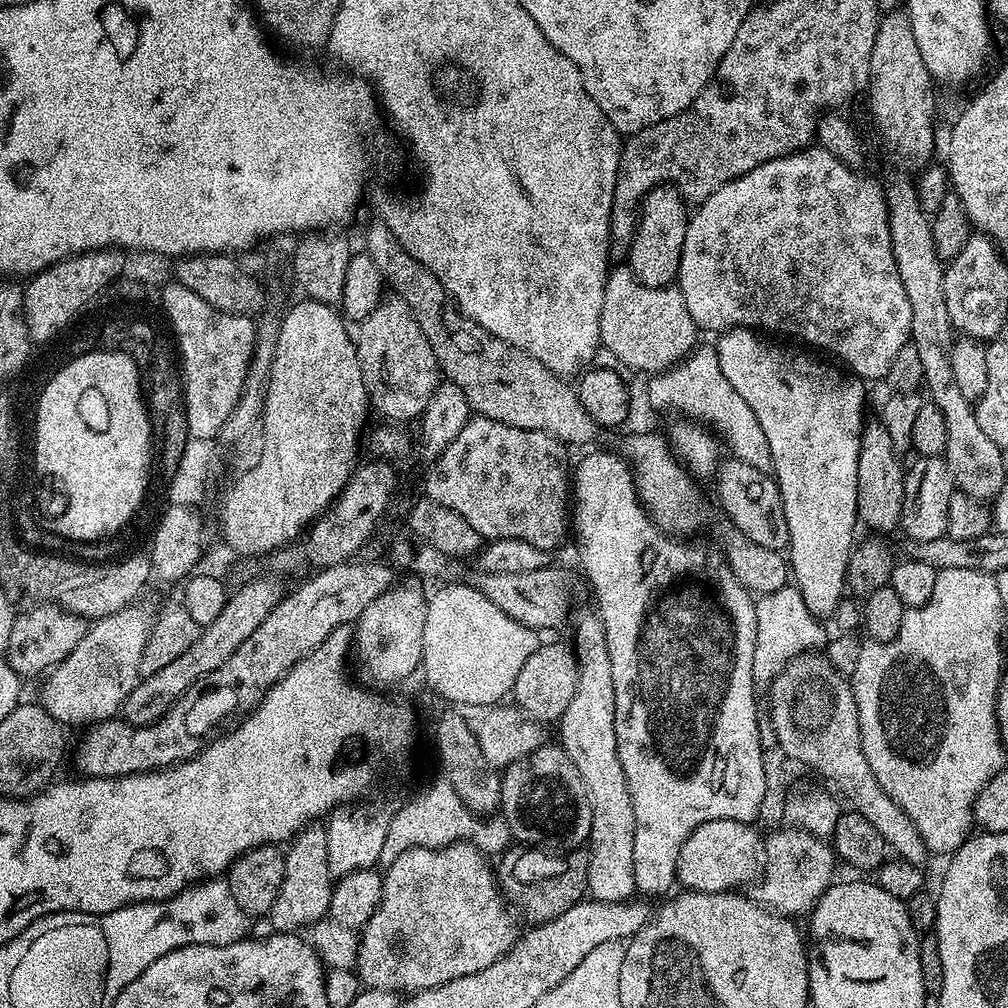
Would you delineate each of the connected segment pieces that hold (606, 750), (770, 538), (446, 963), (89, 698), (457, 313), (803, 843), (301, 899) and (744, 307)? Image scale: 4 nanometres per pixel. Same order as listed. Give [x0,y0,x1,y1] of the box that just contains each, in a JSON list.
[[559,611,637,902],[715,458,788,552],[355,842,518,994],[38,602,154,726],[363,222,601,446],[754,827,838,918],[266,826,334,934],[678,146,910,381]]

